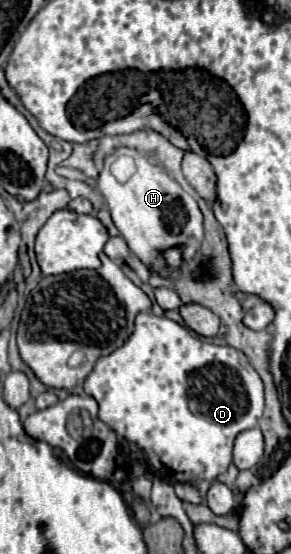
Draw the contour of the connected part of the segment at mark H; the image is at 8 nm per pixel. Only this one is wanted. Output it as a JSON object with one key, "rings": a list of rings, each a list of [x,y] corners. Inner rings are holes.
{"rings":[[[118,147],[114,153],[110,153],[104,159],[104,169],[100,171],[98,177],[98,189],[110,209],[114,225],[128,243],[128,249],[136,253],[144,263],[162,267],[154,251],[162,251],[162,247],[172,247],[174,243],[186,243],[186,255],[190,255],[190,259],[200,249],[204,239],[204,227],[202,227],[202,211],[196,199],[160,165],[152,163],[138,149]],[[120,155],[130,155],[136,161],[136,173],[126,183],[118,183],[108,169],[110,163],[116,161]]]}

